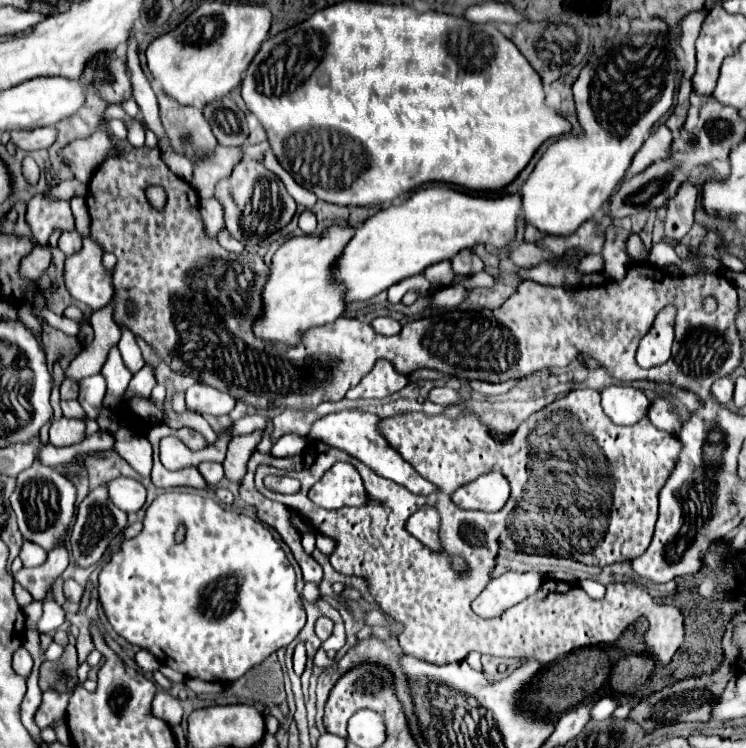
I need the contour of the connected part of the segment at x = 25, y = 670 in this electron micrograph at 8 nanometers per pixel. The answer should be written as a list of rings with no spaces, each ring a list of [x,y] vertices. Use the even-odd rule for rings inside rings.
[[[18,648],[16,654],[14,654],[14,660],[12,660],[12,668],[18,676],[22,678],[30,678],[32,674],[32,668],[34,668],[34,662],[32,662],[32,656],[26,652],[26,648]]]

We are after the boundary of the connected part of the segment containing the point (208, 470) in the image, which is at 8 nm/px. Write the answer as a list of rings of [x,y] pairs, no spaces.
[[[200,462],[198,470],[204,476],[204,480],[208,482],[208,486],[216,486],[224,478],[222,464],[216,464],[216,462]]]

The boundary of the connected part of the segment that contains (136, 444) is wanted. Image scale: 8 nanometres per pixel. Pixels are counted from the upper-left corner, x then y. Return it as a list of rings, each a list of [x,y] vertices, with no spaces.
[[[118,428],[116,430],[116,444],[114,450],[140,474],[140,476],[150,476],[152,470],[152,444],[148,442],[146,436]]]

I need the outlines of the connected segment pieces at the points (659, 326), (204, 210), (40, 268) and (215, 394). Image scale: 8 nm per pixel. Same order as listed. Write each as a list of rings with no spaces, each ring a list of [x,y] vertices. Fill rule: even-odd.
[[[674,308],[672,312],[660,312],[652,330],[642,338],[636,356],[636,362],[642,368],[660,366],[670,358],[670,348],[674,340],[674,316],[676,316]]]
[[[214,198],[204,200],[202,206],[200,206],[200,214],[202,214],[202,220],[204,220],[206,236],[212,238],[212,240],[218,240],[218,234],[224,228],[224,210],[222,210],[222,206]]]
[[[36,246],[30,254],[30,260],[28,260],[28,266],[26,266],[26,258],[22,260],[20,264],[20,272],[22,276],[26,276],[28,280],[36,280],[48,266],[50,266],[50,260],[52,260],[52,252],[50,252],[50,246]]]
[[[196,382],[194,386],[190,386],[186,390],[186,404],[192,412],[198,412],[198,414],[212,414],[212,416],[224,416],[228,414],[236,400],[212,386],[206,386],[202,382]]]

